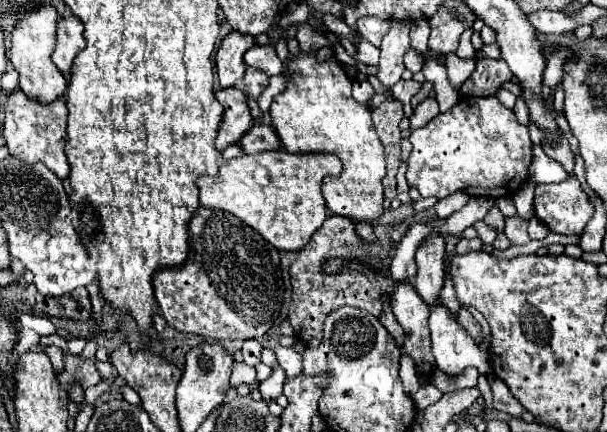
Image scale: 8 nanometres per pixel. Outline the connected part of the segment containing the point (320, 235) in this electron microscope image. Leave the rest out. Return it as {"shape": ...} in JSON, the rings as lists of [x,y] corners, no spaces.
{"shape":[[[329,216],[323,226],[313,234],[313,238],[307,242],[307,246],[299,252],[295,262],[291,264],[291,284],[293,284],[293,302],[289,308],[289,322],[295,330],[295,336],[305,346],[315,346],[323,338],[323,322],[329,312],[341,308],[341,306],[353,306],[353,308],[365,308],[373,316],[381,318],[383,306],[381,298],[385,294],[391,294],[395,282],[391,282],[389,276],[381,276],[373,270],[349,270],[343,268],[337,274],[325,274],[323,264],[331,258],[331,252],[339,246],[359,246],[365,248],[365,242],[355,232],[355,222],[343,216]]]}

